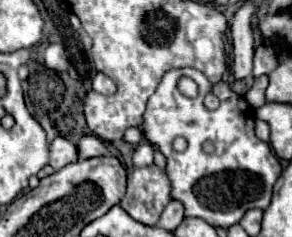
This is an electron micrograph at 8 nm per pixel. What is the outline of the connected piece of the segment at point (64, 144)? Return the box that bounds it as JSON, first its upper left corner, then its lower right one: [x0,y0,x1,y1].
[50,136,78,170]

